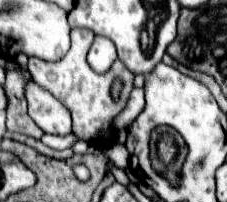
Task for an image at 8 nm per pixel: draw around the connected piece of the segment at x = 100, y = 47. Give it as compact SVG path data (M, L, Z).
M97 36L91 50L89 50L89 56L87 56L87 62L97 68L97 72L107 72L113 64L113 60L117 58L117 50L115 46L111 44L111 40L103 38L103 36Z

